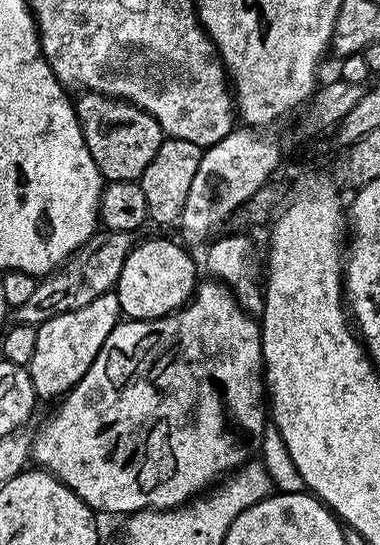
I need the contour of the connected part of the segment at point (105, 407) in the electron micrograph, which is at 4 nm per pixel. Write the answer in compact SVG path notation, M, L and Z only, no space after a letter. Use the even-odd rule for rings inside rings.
M219 280L201 281L187 306L164 318L147 320L121 320L106 336L106 344L98 352L94 364L78 380L78 384L64 395L56 415L32 438L30 458L37 467L46 468L63 486L70 488L94 512L104 514L136 514L151 507L154 510L173 510L192 501L201 492L207 491L219 476L227 475L249 461L248 453L260 445L266 429L266 383L264 380L264 353L260 339L260 324L253 315L246 313L238 304L230 287Z

